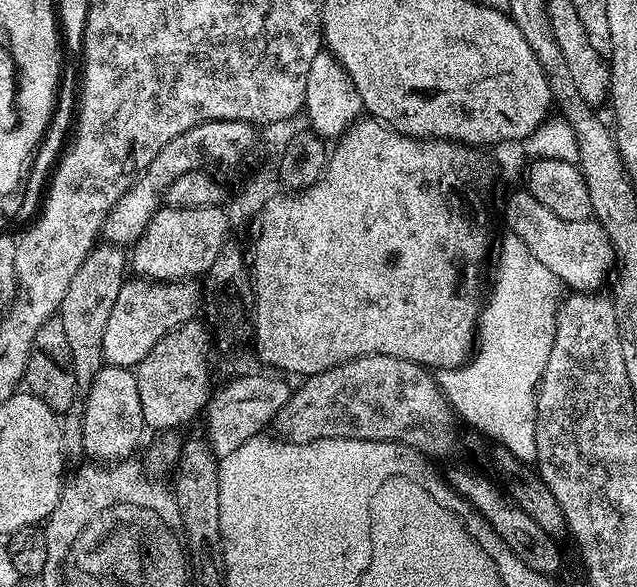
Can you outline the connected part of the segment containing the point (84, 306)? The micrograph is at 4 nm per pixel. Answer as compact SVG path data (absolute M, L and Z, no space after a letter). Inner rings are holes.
M101 241L98 242L91 253L87 253L83 265L79 265L79 270L75 272L75 277L67 289L67 297L63 297L59 318L63 321L63 329L71 348L71 363L75 365L75 381L78 388L88 389L95 381L95 377L101 371L101 368L106 366L105 354L103 353L103 332L107 330L107 321L111 317L111 308L115 306L115 300L119 297L119 289L126 281L126 248L108 241Z

